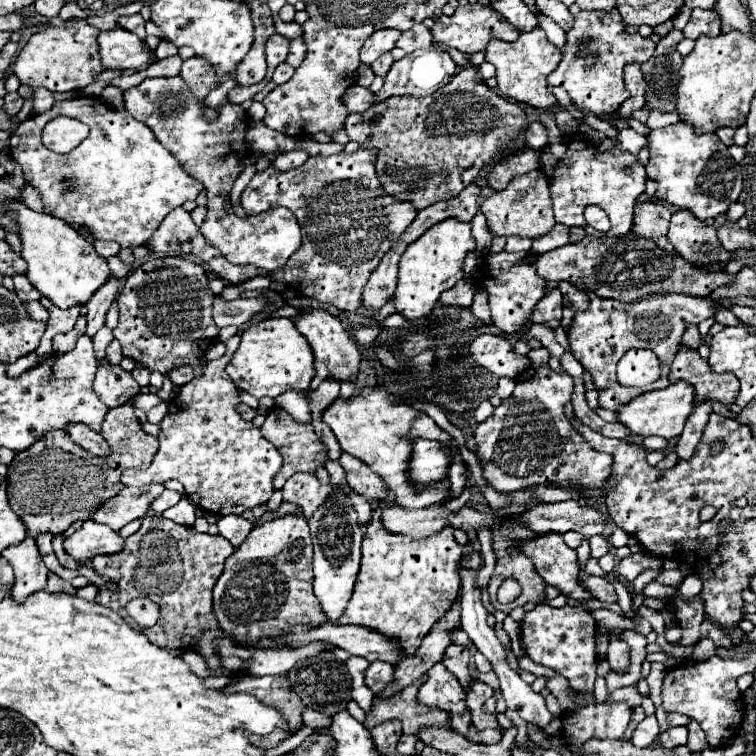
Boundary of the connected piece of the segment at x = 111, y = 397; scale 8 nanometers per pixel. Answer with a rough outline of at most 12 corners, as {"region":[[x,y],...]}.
{"region":[[99,365],[93,389],[107,407],[141,391],[119,365]]}

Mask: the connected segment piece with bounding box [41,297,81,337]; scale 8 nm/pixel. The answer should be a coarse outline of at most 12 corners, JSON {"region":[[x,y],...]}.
{"region":[[47,297],[41,305],[49,311],[45,335],[69,331],[75,325],[81,307],[63,311]]}

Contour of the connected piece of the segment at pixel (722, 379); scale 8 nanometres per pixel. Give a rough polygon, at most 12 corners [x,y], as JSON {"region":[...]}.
{"region":[[679,349],[669,381],[695,389],[695,403],[733,405],[739,381],[715,375],[695,349]]}

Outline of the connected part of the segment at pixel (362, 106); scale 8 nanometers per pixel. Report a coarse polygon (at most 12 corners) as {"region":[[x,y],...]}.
{"region":[[351,85],[343,95],[349,113],[363,113],[373,105],[373,93]]}

